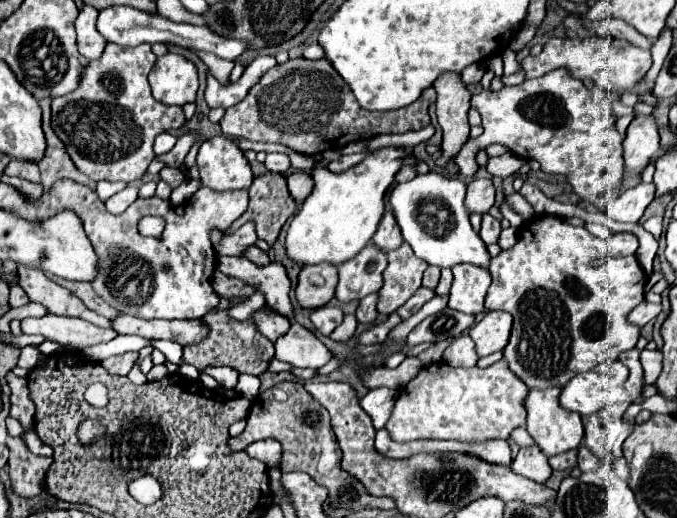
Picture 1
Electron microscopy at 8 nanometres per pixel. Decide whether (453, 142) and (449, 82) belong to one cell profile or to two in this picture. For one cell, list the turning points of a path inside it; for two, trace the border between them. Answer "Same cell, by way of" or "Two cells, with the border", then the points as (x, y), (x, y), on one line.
Same cell, by way of (452, 112)

